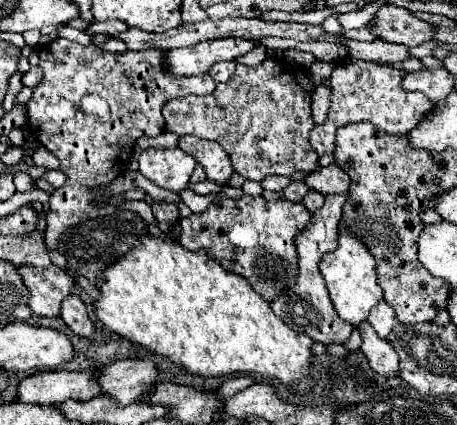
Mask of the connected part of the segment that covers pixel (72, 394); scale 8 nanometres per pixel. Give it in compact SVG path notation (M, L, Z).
M50 370L22 378L16 390L16 400L32 404L60 404L68 398L90 400L98 394L100 388L90 372Z

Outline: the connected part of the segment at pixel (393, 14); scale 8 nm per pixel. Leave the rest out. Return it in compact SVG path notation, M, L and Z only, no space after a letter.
M382 6L376 12L376 26L374 34L378 34L386 42L394 44L404 44L404 46L418 46L422 42L428 42L434 38L436 28L426 22L416 18L410 10L400 8L400 6Z

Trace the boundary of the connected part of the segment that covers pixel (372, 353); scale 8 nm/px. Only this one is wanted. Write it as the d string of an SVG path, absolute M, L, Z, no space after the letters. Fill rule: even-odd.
M366 322L358 326L362 334L362 352L374 372L382 376L398 376L398 354L388 340L382 340L376 330Z

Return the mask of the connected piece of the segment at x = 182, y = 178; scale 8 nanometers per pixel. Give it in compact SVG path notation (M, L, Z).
M178 146L146 148L140 154L138 164L140 164L140 172L154 184L172 192L182 192L188 188L196 160L190 154L182 152Z

